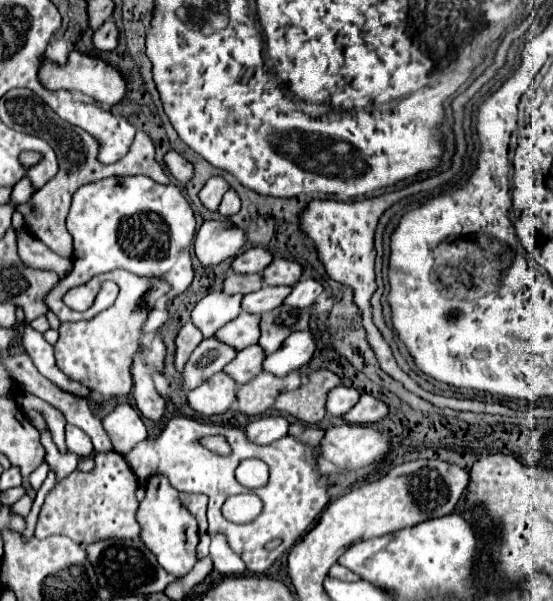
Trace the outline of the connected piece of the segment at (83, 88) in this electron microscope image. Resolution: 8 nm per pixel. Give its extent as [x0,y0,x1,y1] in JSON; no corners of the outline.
[40,52,128,106]

